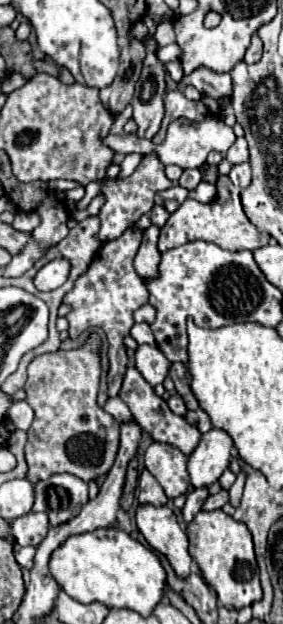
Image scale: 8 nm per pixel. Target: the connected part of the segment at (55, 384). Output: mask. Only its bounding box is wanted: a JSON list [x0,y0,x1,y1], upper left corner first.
[24,332,120,482]

